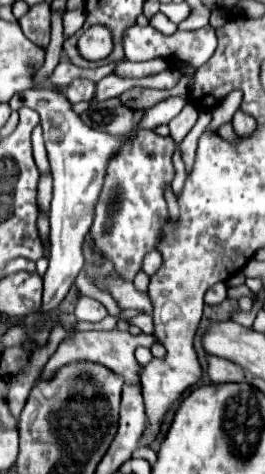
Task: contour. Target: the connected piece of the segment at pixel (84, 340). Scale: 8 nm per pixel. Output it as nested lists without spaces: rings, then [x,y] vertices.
[[[115,328],[115,330],[109,330],[109,332],[105,332],[105,330],[103,330],[103,332],[95,332],[95,330],[93,330],[93,332],[77,332],[77,334],[73,334],[71,338],[67,338],[65,342],[59,344],[57,352],[49,358],[49,362],[47,362],[45,368],[41,370],[41,376],[37,378],[37,382],[41,382],[41,380],[51,380],[51,378],[55,376],[55,372],[57,372],[59,368],[63,368],[65,364],[79,362],[79,360],[89,360],[89,362],[97,362],[97,364],[109,368],[111,372],[123,376],[123,380],[125,380],[127,386],[141,386],[141,382],[139,382],[139,370],[141,370],[141,366],[139,366],[139,362],[135,360],[133,352],[135,352],[137,346],[147,346],[147,348],[151,348],[155,342],[159,342],[159,338],[147,336],[147,334],[133,336],[133,334],[121,332],[121,330],[117,330],[117,328]]]

